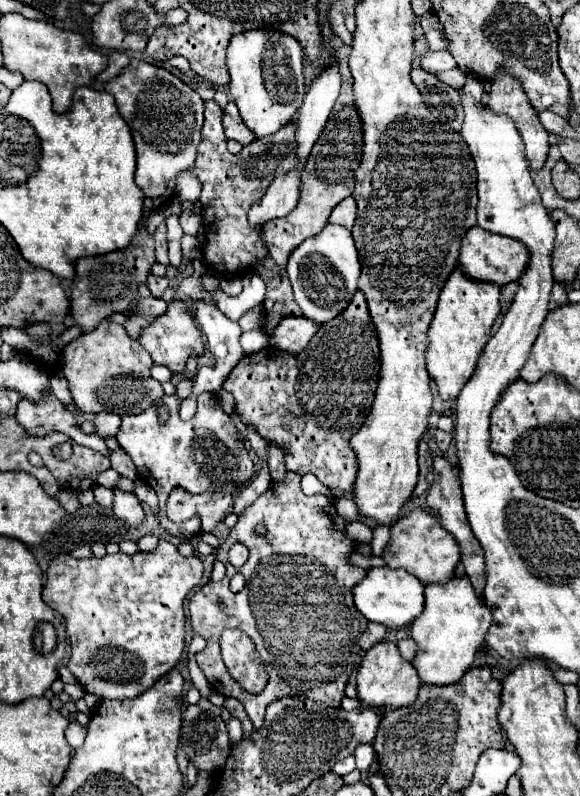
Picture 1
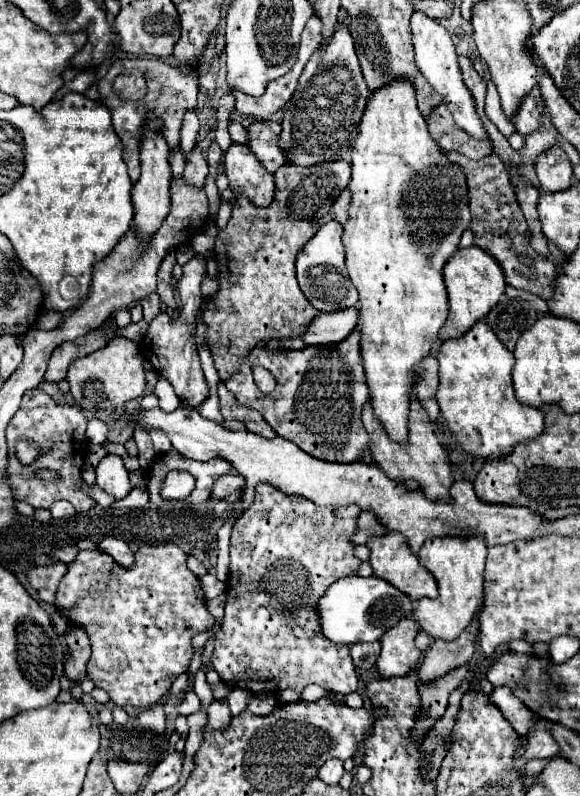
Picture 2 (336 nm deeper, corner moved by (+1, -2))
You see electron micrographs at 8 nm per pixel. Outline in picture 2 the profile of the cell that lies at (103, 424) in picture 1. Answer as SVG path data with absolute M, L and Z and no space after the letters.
M97 418L89 420L87 432L85 432L85 438L87 438L89 444L105 444L105 442L107 442L107 434L109 434L107 424L103 424L103 422L97 420Z

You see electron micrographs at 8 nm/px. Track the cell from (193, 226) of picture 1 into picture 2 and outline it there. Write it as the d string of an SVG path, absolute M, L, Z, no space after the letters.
M195 146L189 154L187 154L187 166L185 166L185 180L191 182L191 186L203 186L205 176L207 176L207 162L201 154L201 148Z

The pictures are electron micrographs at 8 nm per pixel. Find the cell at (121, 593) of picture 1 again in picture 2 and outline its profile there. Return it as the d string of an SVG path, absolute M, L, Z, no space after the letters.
M141 546L135 558L135 568L123 568L101 550L79 552L59 584L55 602L69 622L81 624L89 634L93 654L87 672L117 706L157 704L175 678L189 670L193 636L215 624L179 546Z

